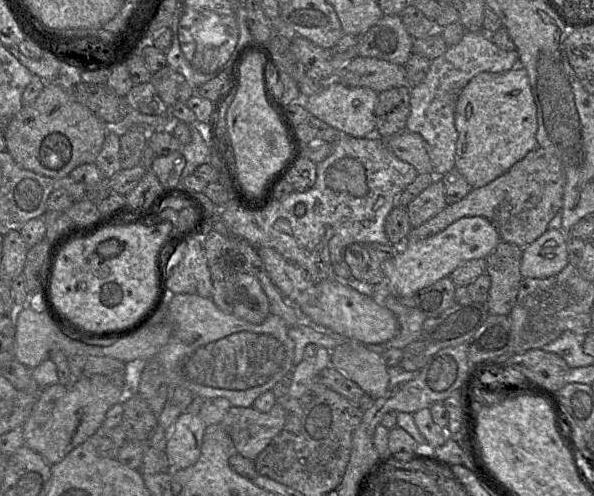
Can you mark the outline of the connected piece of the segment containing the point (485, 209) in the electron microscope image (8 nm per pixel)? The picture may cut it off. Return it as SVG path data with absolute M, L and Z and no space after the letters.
M538 146L513 165L505 174L483 187L472 189L462 200L448 204L444 210L420 227L412 228L407 240L420 240L435 235L462 217L480 216L488 219L494 225L501 241L524 248L549 229L549 222L562 209L564 187L565 173L561 162L555 155Z

